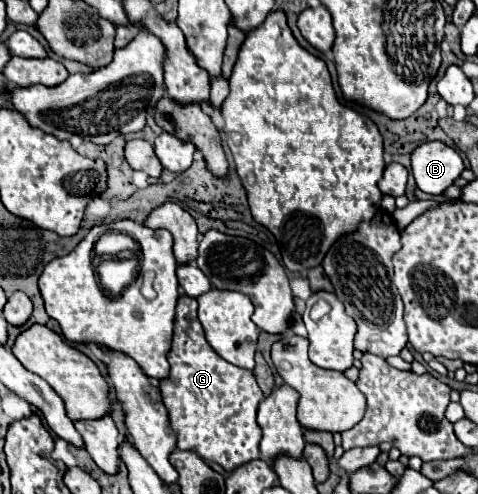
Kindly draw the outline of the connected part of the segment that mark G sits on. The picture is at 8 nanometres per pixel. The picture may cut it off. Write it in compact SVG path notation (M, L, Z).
M181 296L177 304L173 348L169 352L171 378L161 382L161 396L171 428L177 434L179 450L191 450L205 460L219 464L225 472L259 458L261 428L255 414L263 400L251 370L241 370L221 360L205 340L197 318L197 300Z

